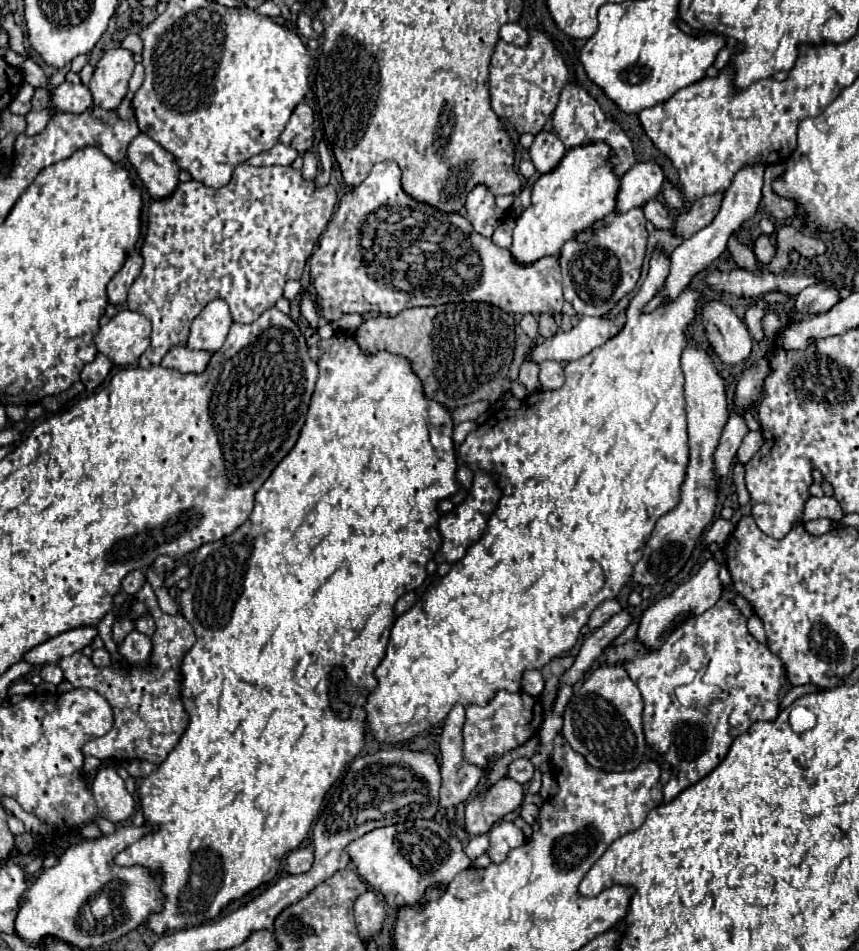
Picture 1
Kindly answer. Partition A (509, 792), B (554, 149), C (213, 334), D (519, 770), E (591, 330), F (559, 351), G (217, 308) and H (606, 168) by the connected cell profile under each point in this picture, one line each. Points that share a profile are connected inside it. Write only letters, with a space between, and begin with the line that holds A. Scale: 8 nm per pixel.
A
B
C G
D
E F
H

